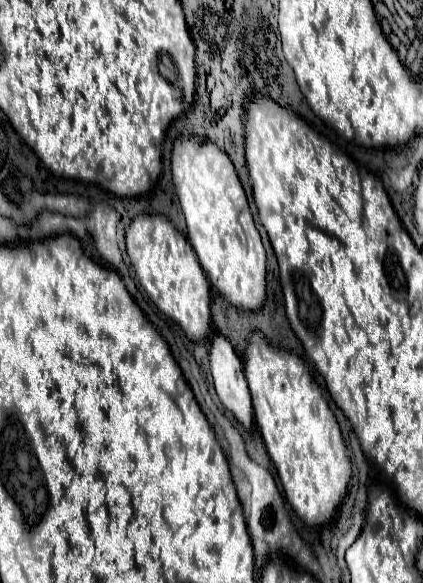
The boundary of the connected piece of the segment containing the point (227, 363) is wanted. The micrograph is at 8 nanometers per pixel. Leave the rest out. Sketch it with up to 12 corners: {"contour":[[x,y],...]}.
{"contour":[[214,335],[210,373],[222,405],[246,429],[254,413],[242,361],[230,341]]}

